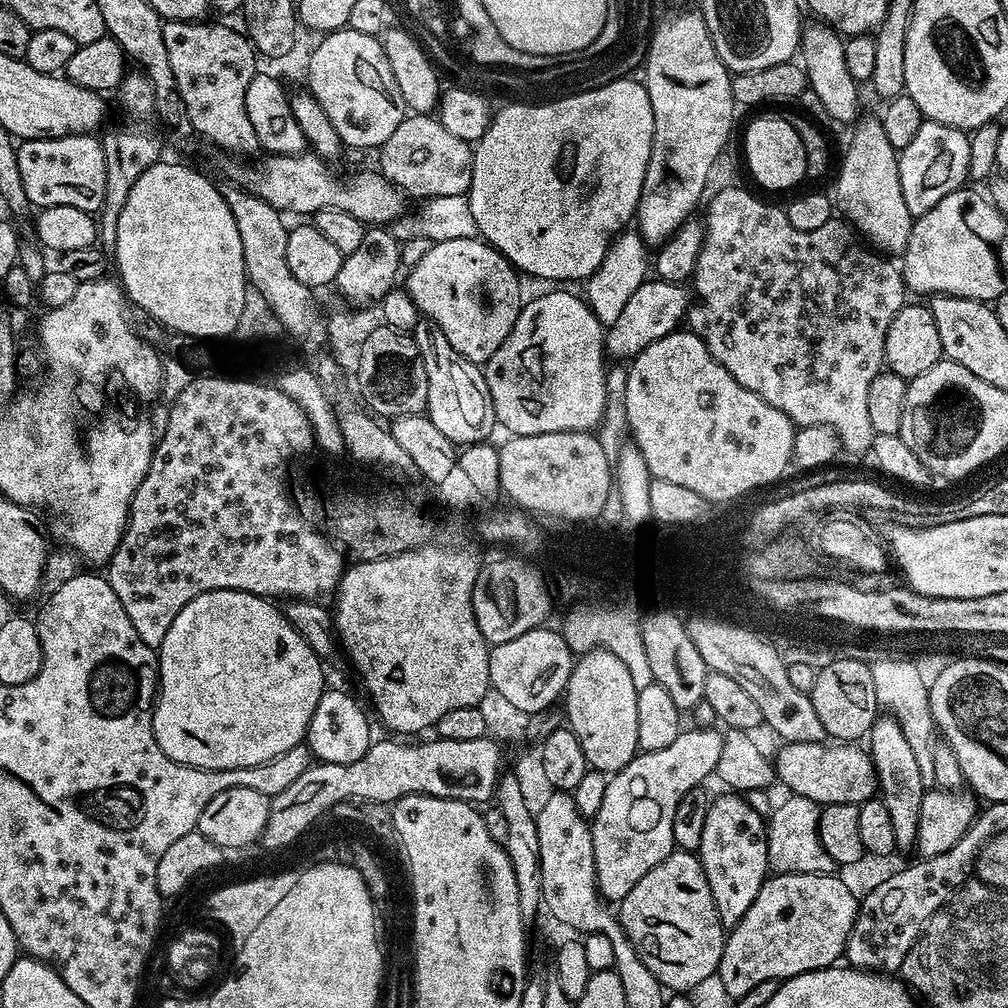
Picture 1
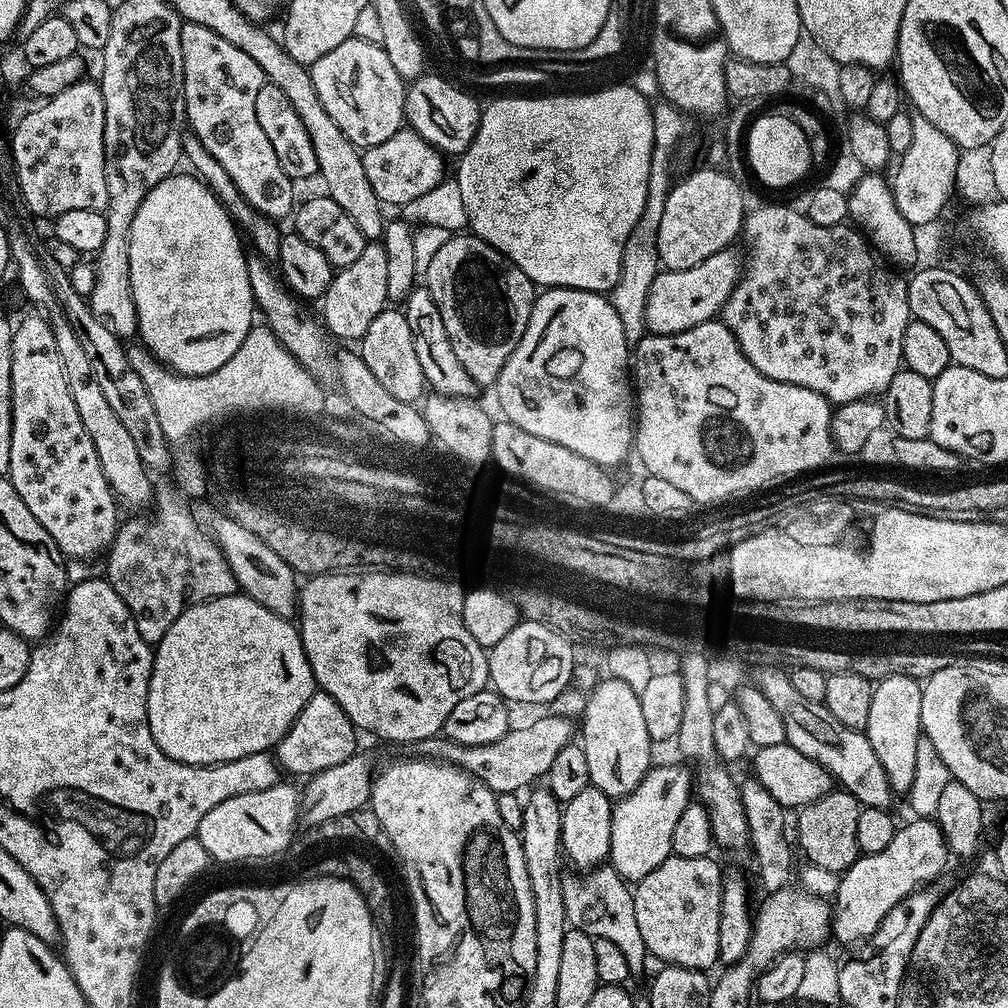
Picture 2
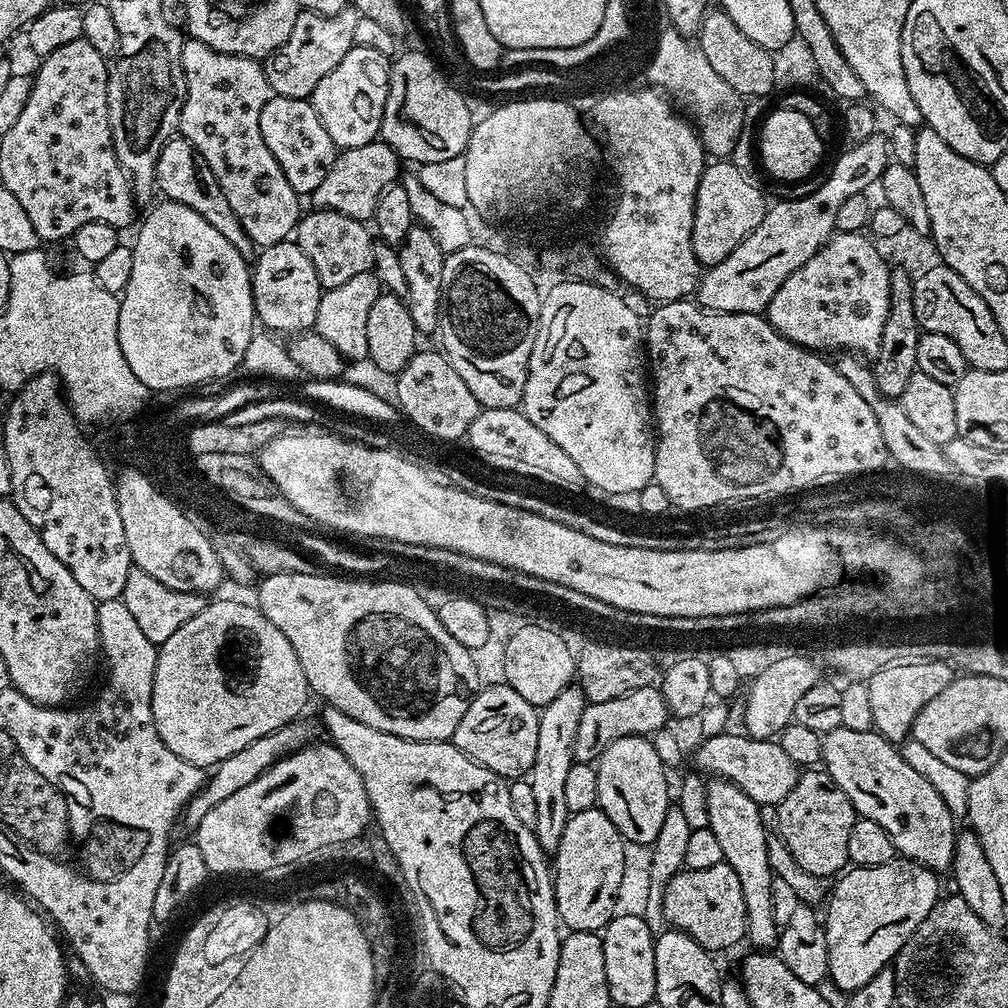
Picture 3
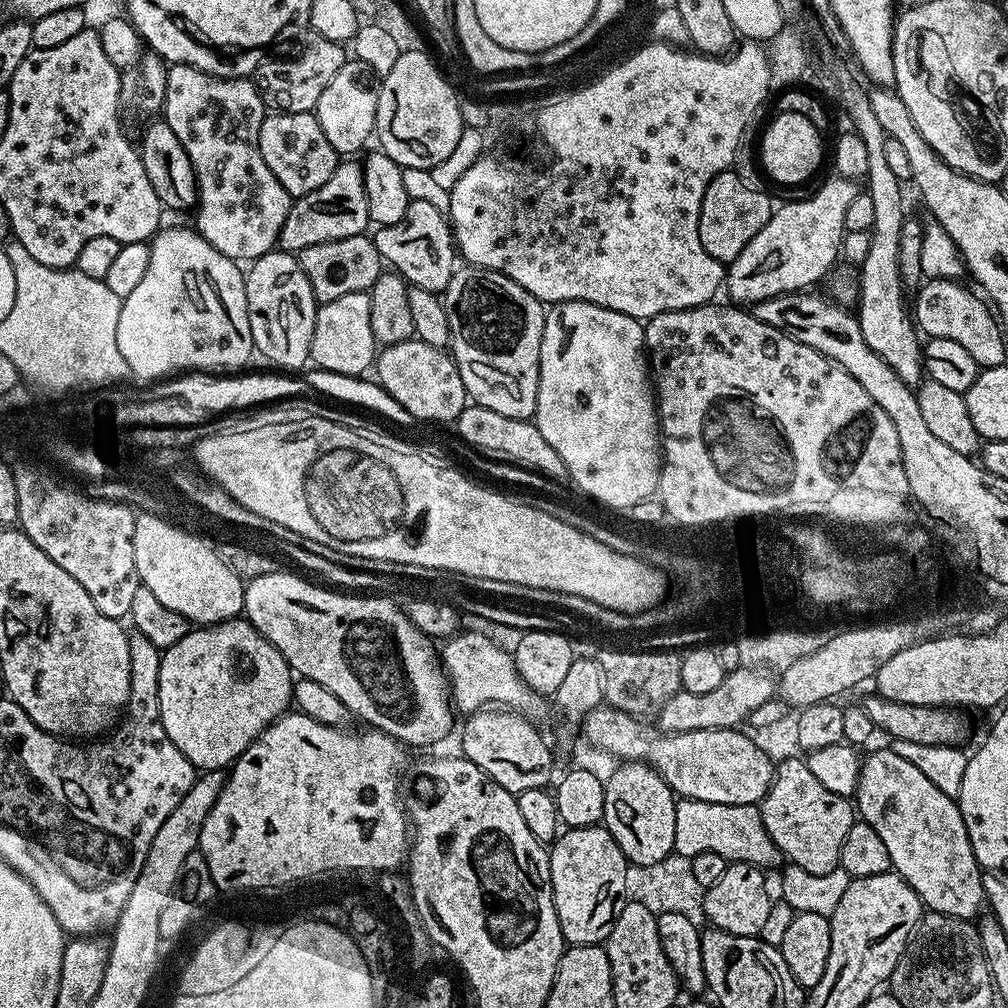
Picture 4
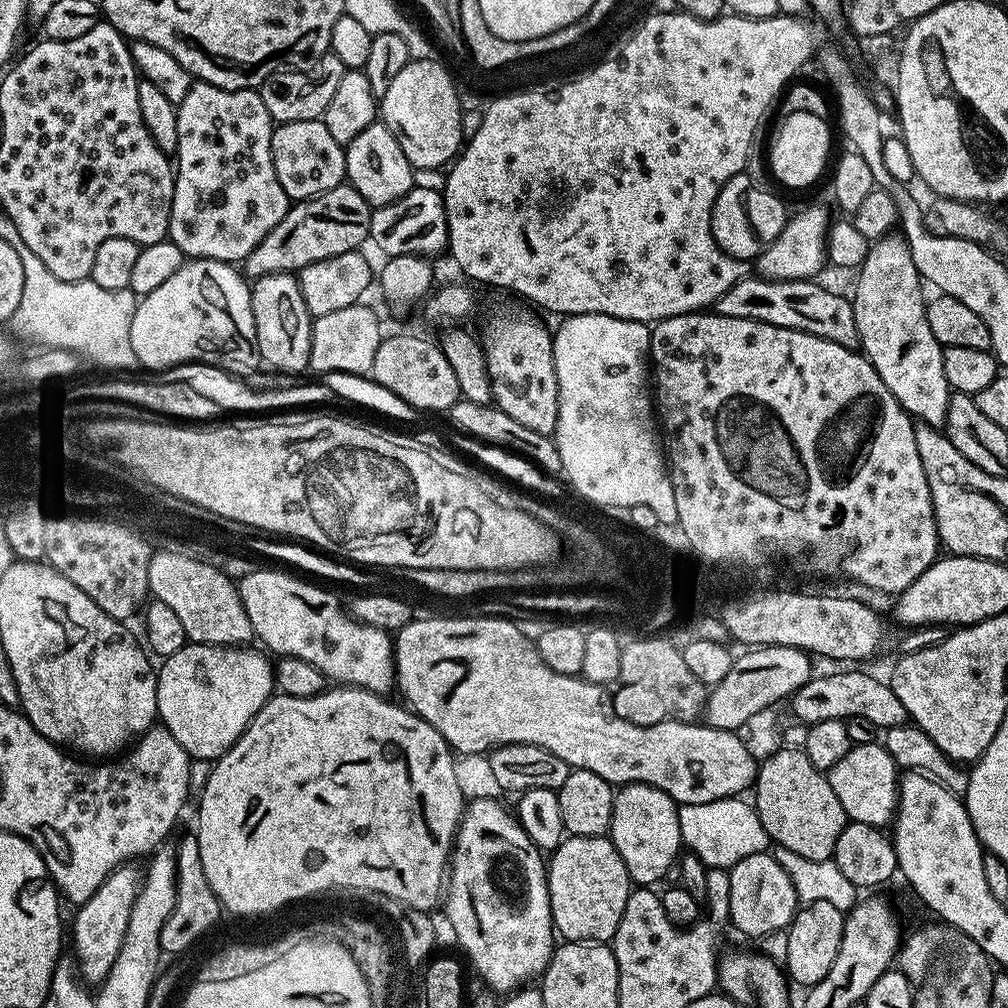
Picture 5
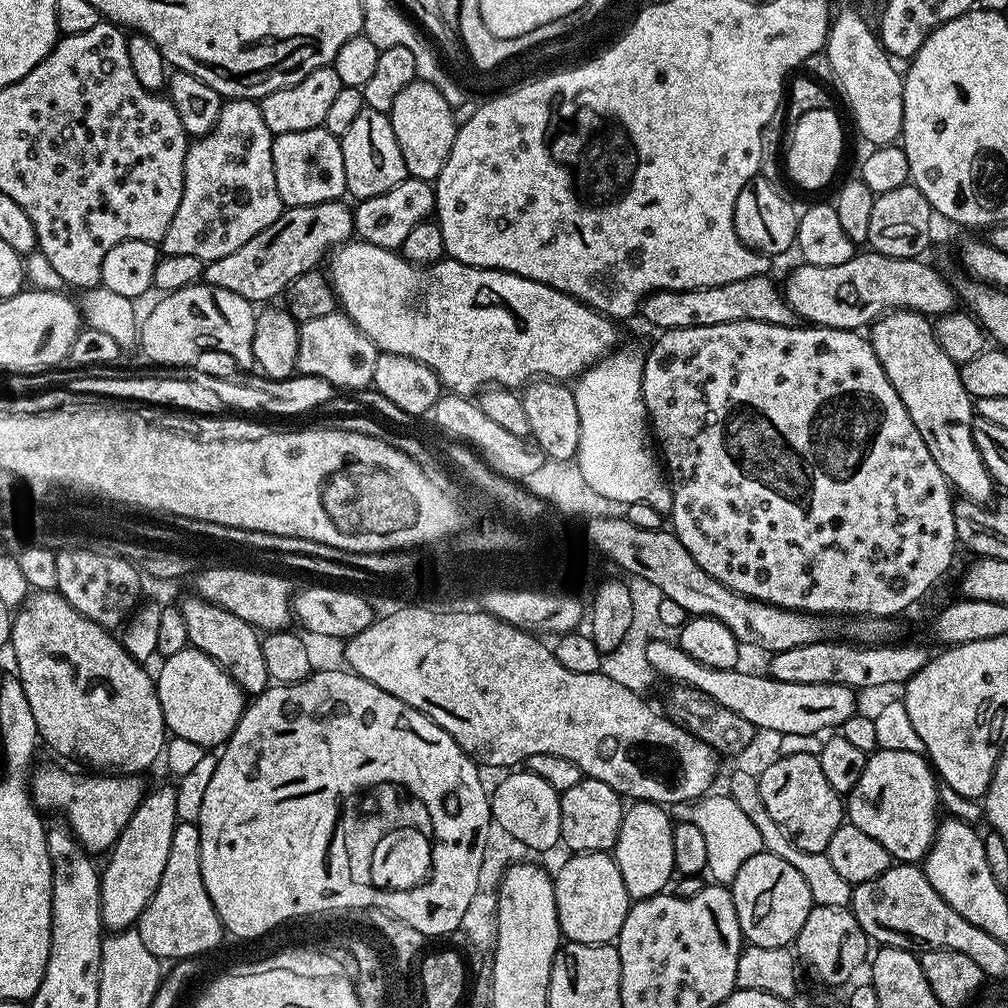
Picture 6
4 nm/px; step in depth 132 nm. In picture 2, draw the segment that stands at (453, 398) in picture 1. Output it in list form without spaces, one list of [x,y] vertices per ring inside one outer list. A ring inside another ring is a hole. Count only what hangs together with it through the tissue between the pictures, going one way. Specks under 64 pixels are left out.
[[[426,286],[412,289],[408,299],[403,301],[402,311],[406,322],[410,322],[410,330],[414,334],[414,350],[418,353],[418,362],[422,365],[427,387],[440,394],[451,394],[465,398],[475,397],[478,386],[470,374],[466,374],[466,366],[458,362],[458,354],[454,354],[454,346],[450,346],[450,334],[446,334],[446,322],[442,322],[442,314],[438,310],[438,302],[430,294]]]

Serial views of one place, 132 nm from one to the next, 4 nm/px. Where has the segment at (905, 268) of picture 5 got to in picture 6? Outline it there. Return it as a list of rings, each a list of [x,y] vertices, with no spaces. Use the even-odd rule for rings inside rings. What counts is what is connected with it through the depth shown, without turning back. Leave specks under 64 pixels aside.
[[[898,308],[884,313],[871,325],[870,339],[886,378],[890,378],[890,386],[902,398],[902,406],[906,406],[910,422],[918,426],[918,434],[922,434],[926,450],[938,462],[938,470],[942,470],[955,491],[957,488],[961,492],[963,499],[987,505],[994,481],[982,462],[982,454],[978,454],[978,446],[974,446],[974,397],[962,386],[957,364],[946,358],[942,346],[938,346],[933,321],[920,312]]]

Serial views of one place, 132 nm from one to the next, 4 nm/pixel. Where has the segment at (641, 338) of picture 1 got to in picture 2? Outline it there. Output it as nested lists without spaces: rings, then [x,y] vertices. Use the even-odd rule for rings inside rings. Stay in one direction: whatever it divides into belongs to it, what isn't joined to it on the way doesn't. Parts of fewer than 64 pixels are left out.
[[[727,248],[719,251],[690,270],[660,270],[646,298],[645,329],[653,336],[665,336],[717,319],[723,313],[724,303],[728,301],[744,269],[741,256],[739,258],[733,250]]]

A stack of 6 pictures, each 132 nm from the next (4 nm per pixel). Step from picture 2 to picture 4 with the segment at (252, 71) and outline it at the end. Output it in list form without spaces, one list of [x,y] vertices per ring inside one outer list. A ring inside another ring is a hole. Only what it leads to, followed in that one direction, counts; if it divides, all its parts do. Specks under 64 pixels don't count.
[[[174,64],[168,69],[162,119],[174,134],[178,134],[178,142],[182,142],[194,166],[200,208],[194,223],[195,231],[206,238],[214,250],[237,262],[257,260],[277,247],[286,214],[294,203],[282,182],[274,178],[270,166],[266,166],[266,158],[262,158],[258,146],[258,134],[265,115],[265,102],[251,79],[211,76],[189,64]]]

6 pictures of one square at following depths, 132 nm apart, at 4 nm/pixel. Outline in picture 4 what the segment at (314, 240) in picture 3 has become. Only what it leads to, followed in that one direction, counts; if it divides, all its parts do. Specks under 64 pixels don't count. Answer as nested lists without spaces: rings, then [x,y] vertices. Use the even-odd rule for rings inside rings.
[[[368,234],[306,246],[299,252],[298,259],[302,266],[302,274],[306,274],[310,290],[320,304],[343,298],[345,294],[368,292],[374,286],[374,282],[378,282],[382,271],[380,251],[375,239]]]

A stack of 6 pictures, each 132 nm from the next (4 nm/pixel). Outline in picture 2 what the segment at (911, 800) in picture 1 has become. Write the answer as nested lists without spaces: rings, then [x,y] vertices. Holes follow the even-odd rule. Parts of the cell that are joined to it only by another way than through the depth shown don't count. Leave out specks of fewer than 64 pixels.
[[[892,676],[875,681],[870,698],[870,714],[866,735],[870,746],[874,746],[874,754],[886,770],[886,778],[890,782],[893,793],[907,794],[914,782],[914,761],[918,754],[918,742],[922,739],[922,684],[914,677]]]

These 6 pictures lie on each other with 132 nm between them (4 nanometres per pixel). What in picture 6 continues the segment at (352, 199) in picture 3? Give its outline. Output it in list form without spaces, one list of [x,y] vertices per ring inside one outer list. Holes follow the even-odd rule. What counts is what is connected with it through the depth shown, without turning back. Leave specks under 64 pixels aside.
[[[339,199],[301,208],[285,207],[280,217],[266,226],[262,234],[254,234],[246,246],[238,246],[238,250],[234,250],[234,254],[226,254],[226,258],[207,261],[203,283],[230,290],[230,294],[246,299],[249,296],[267,296],[272,302],[283,297],[289,282],[298,278],[298,274],[313,271],[324,255],[325,259],[333,250],[353,239],[353,209],[344,203]]]

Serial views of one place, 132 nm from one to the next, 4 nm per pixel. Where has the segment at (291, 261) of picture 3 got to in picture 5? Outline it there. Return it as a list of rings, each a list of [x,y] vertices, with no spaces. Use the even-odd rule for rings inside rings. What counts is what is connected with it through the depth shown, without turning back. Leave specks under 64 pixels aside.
[[[275,272],[269,276],[257,276],[251,285],[252,313],[256,327],[256,345],[260,359],[277,373],[299,374],[308,368],[312,321],[302,298],[299,279],[291,272]]]

